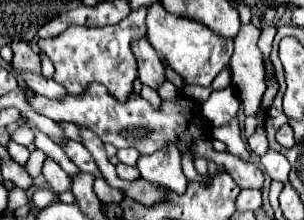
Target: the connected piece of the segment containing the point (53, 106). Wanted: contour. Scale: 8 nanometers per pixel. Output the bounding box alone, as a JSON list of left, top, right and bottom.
[25,84,263,188]

